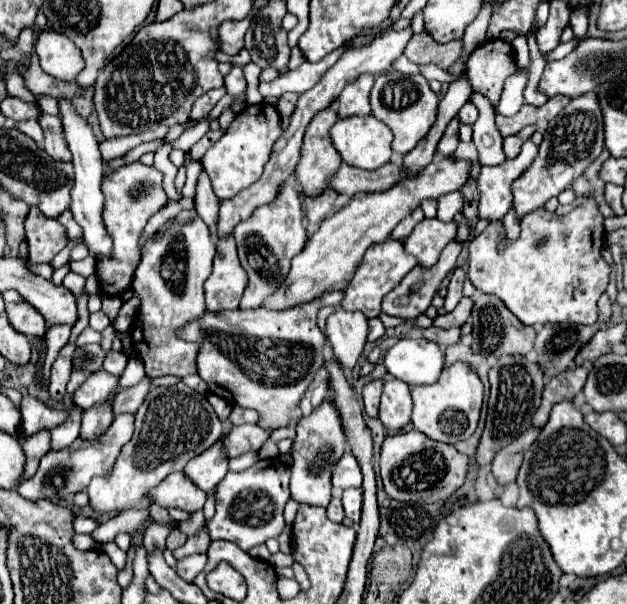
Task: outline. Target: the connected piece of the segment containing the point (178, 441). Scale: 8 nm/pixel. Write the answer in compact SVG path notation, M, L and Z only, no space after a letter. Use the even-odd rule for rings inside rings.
M184 383L174 387L152 387L136 411L136 431L124 445L108 477L94 477L88 485L90 505L100 513L150 507L146 493L170 473L182 471L186 463L210 449L222 435L224 425L204 395Z

